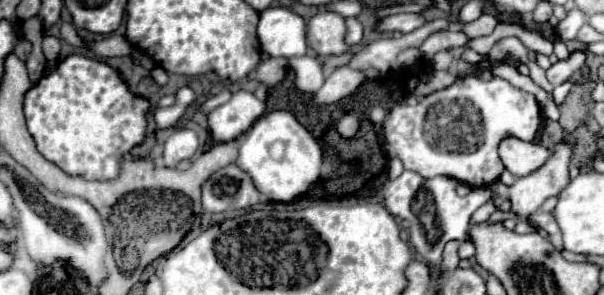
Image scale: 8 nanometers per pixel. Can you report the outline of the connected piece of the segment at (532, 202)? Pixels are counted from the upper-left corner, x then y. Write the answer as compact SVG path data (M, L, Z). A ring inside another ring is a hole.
M559 143L553 147L551 159L539 171L519 177L515 185L509 187L511 211L519 219L533 215L549 197L557 195L569 183L569 159L571 145Z

